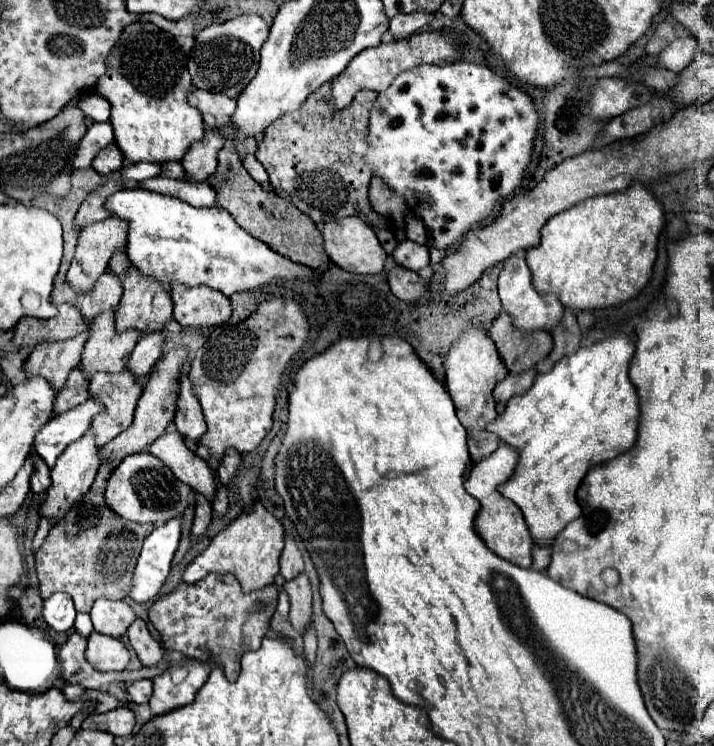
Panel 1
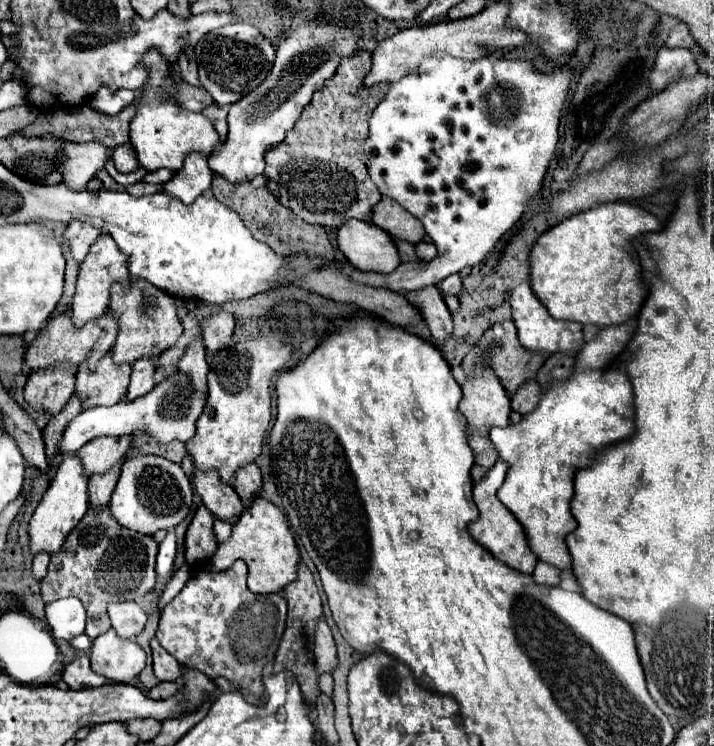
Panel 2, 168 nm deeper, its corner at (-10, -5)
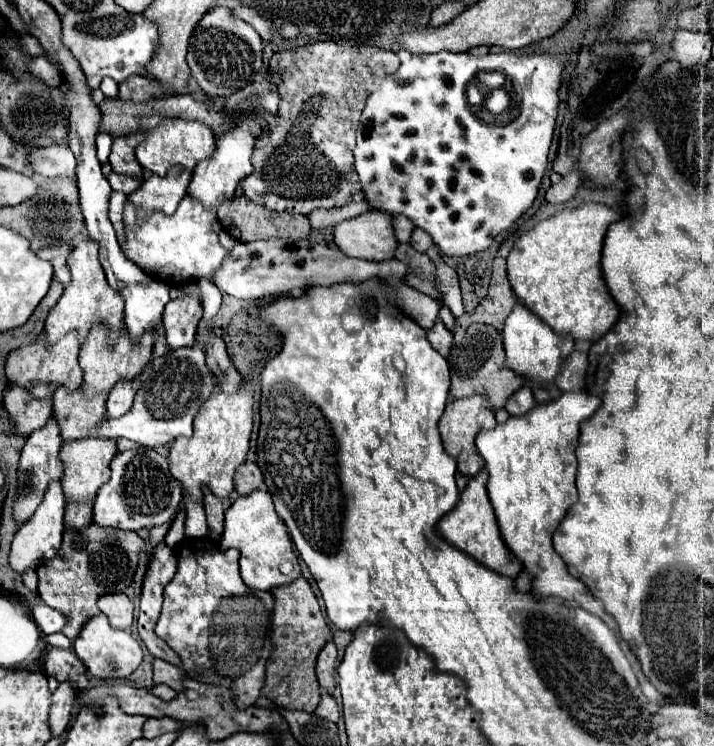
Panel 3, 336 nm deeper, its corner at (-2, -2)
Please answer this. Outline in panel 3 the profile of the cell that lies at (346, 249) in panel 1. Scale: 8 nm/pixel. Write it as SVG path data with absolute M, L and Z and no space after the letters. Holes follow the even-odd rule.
M369 209L353 219L341 221L335 225L335 243L349 257L369 261L391 259L399 245L393 229L393 215Z

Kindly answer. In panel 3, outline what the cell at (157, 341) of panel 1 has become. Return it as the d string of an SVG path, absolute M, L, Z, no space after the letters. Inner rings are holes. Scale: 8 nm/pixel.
M119 381L119 385L115 385L115 389L111 389L109 399L107 399L107 417L121 417L125 415L135 399L135 389L131 381Z

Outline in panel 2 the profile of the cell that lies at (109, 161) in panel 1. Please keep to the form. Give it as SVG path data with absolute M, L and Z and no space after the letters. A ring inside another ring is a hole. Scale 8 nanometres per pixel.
M121 144L119 148L115 148L111 154L111 160L113 160L115 168L123 174L139 168L139 162L137 162L137 156L135 156L135 150L131 148L131 144Z

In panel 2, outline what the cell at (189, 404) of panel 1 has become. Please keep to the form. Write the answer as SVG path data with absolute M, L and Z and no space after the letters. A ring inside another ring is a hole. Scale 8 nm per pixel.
M193 340L185 352L185 356L179 360L179 372L191 378L193 386L199 392L207 392L207 362L205 362L205 346L203 340Z

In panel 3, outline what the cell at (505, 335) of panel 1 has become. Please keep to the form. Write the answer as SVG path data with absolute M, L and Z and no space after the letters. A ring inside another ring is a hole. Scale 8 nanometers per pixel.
M473 323L465 337L451 349L451 355L447 357L449 369L451 369L451 399L463 399L467 395L485 395L489 399L489 405L493 411L501 409L511 393L515 393L519 387L525 385L525 379L507 369L505 365L505 349L501 333L495 331L489 325Z

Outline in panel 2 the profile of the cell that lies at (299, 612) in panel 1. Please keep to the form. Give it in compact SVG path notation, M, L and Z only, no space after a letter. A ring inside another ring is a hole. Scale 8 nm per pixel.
M321 618L317 620L317 626L315 626L315 664L317 664L317 672L323 674L323 672L331 672L335 666L337 666L337 650L335 650L335 642L333 642L333 636L331 636L331 630L327 626L327 622Z

